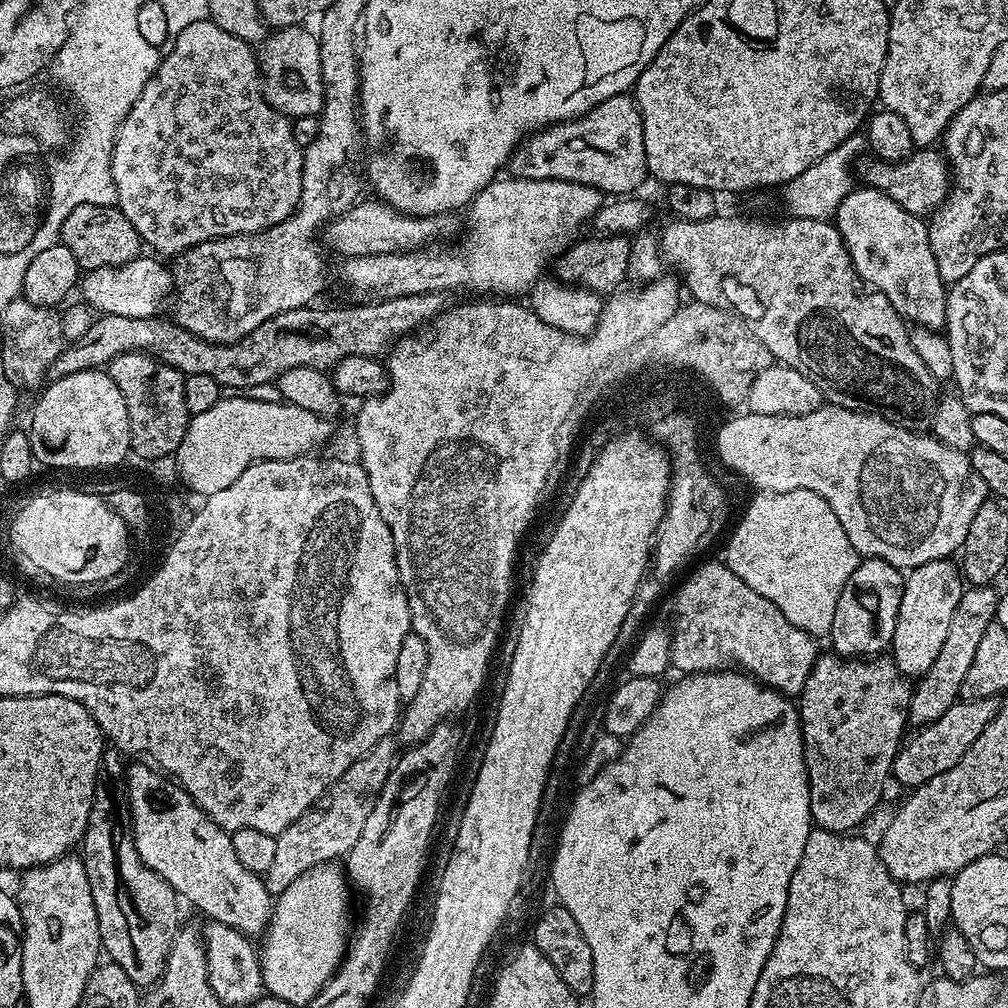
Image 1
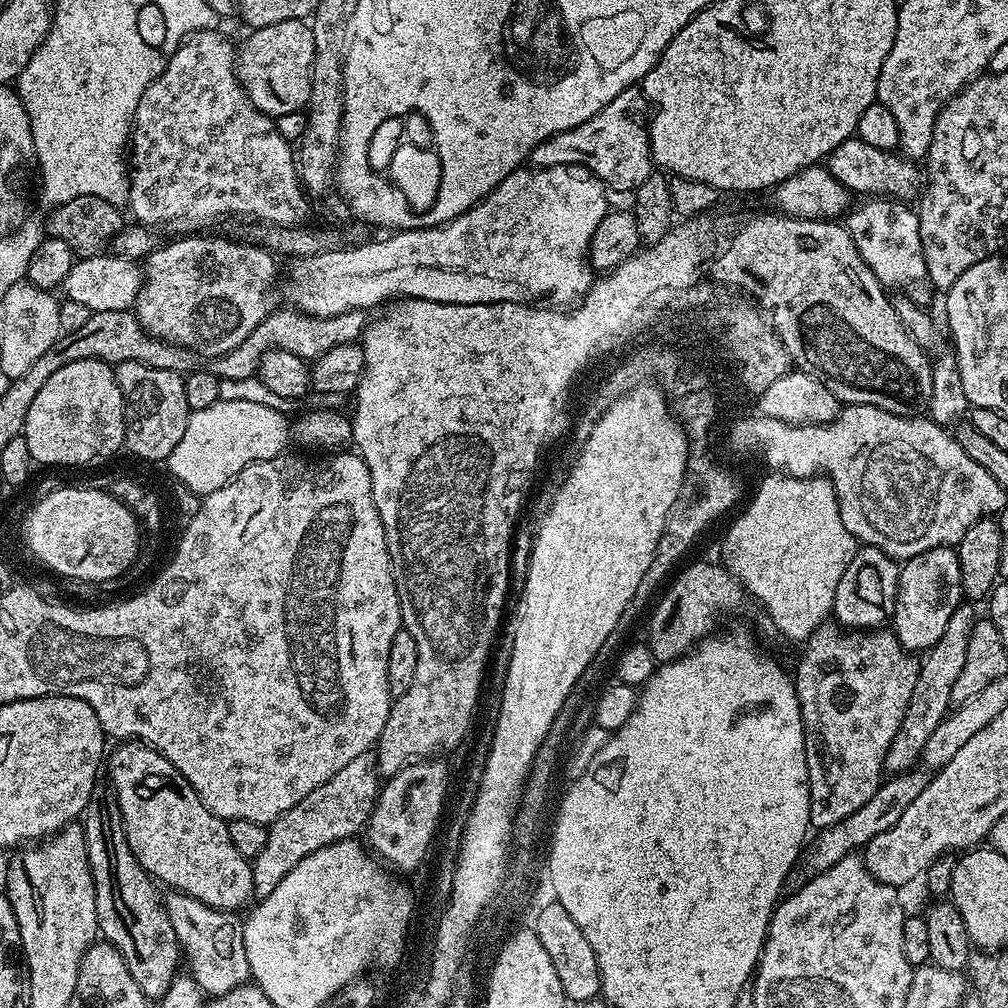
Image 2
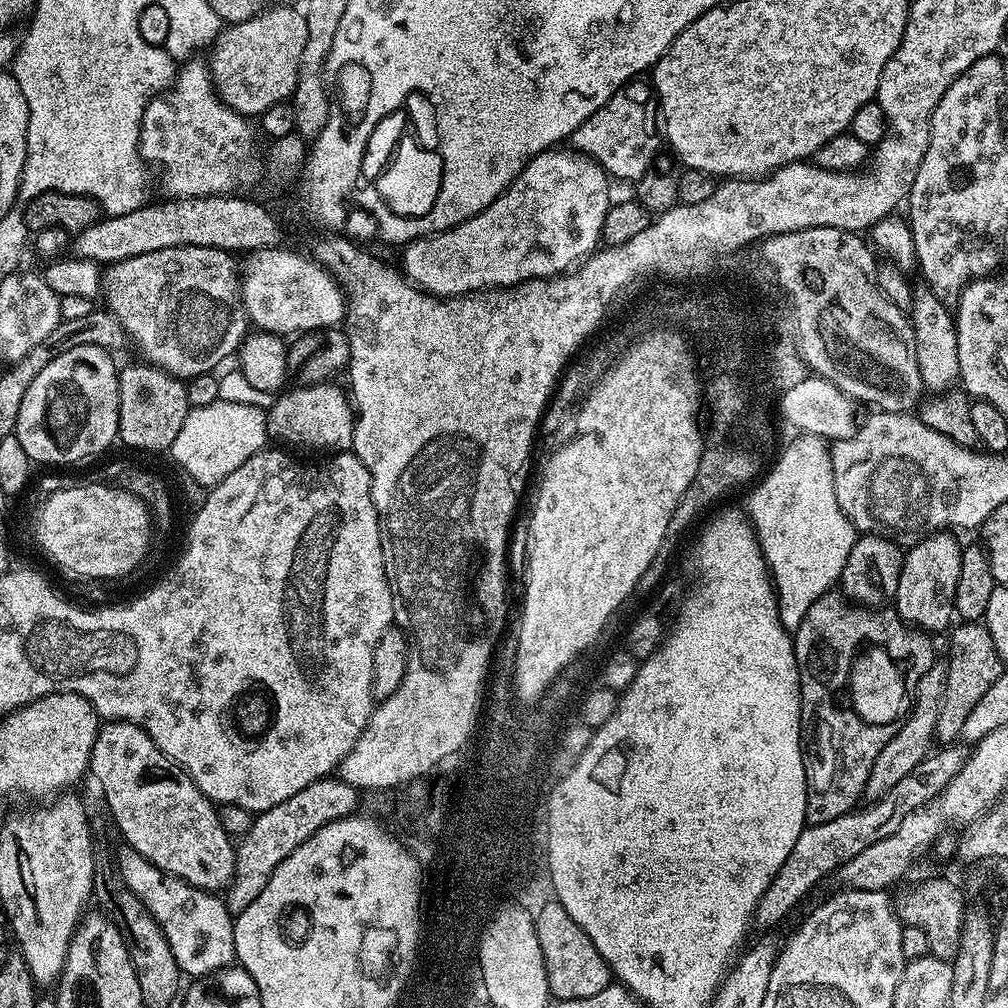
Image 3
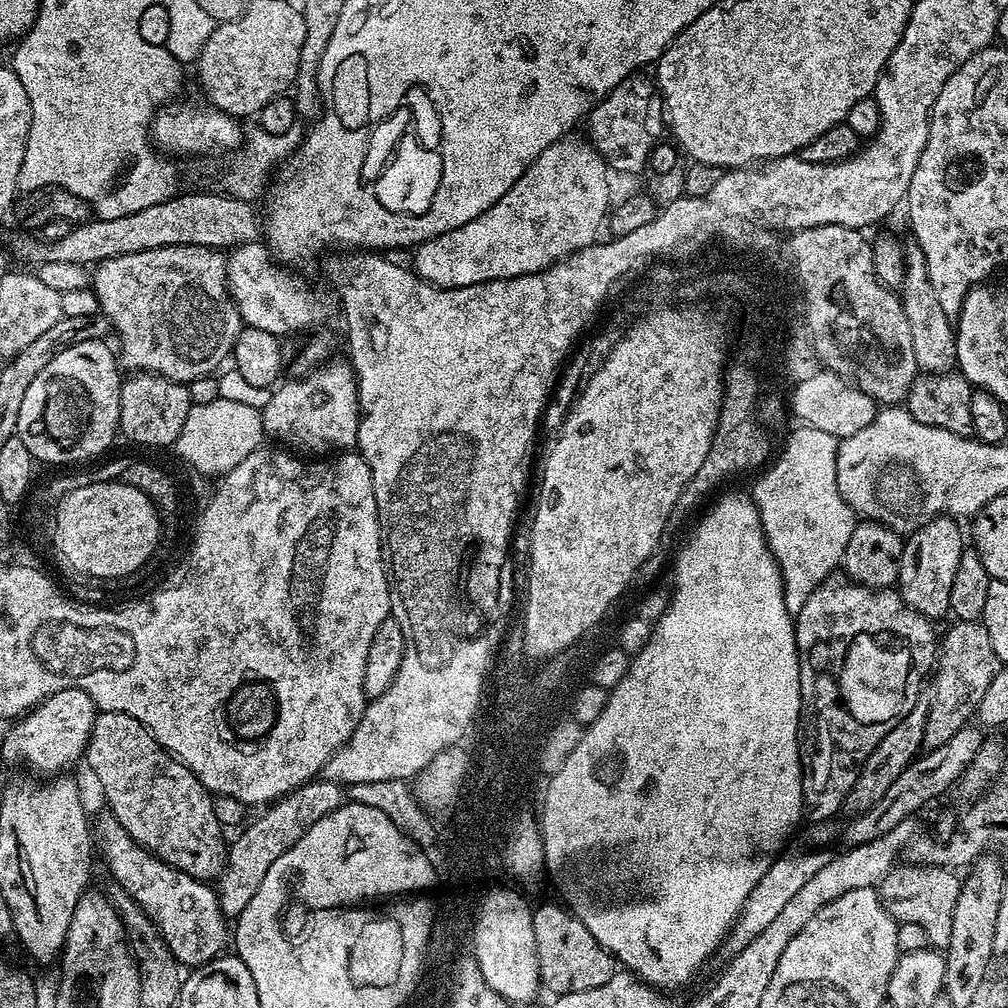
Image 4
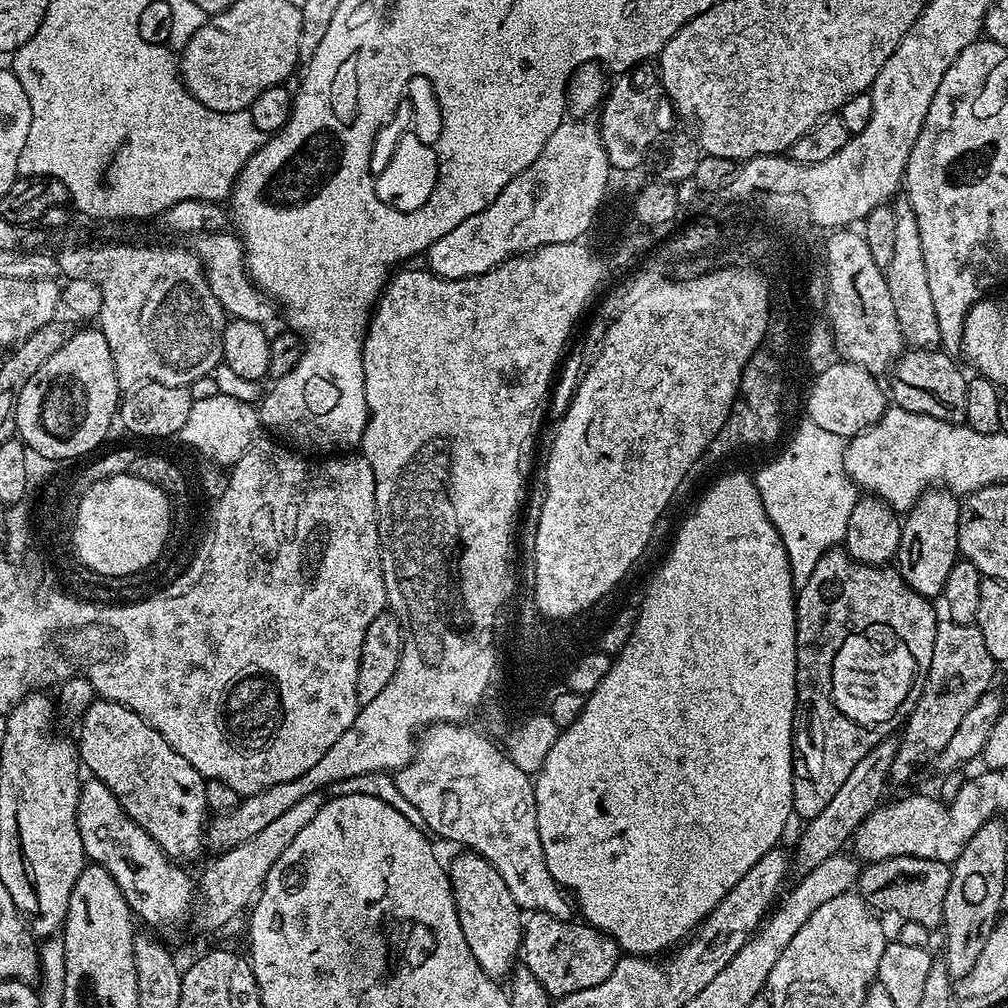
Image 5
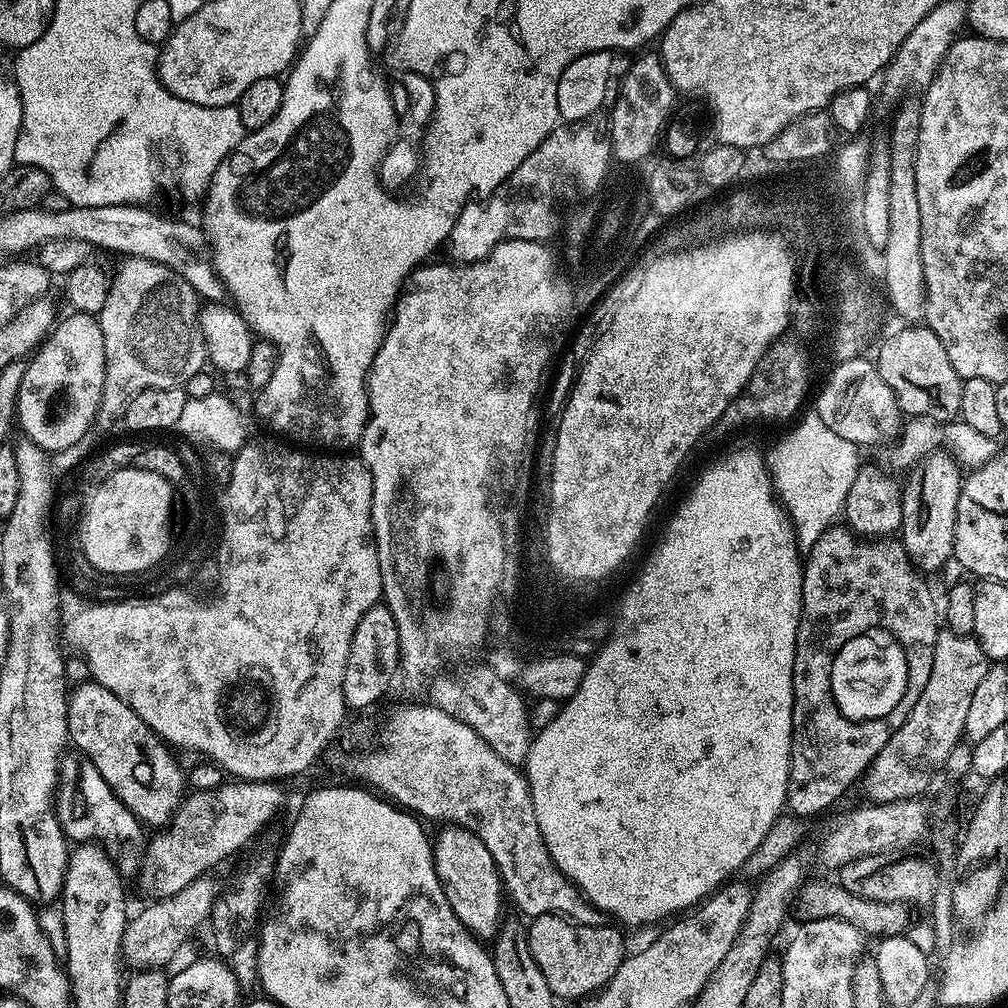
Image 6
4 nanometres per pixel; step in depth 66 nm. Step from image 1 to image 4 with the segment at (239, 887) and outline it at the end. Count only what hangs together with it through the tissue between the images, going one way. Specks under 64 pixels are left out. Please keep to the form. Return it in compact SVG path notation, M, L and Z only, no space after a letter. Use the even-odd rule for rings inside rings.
M97 711L96 720L93 722L92 733L88 739L88 750L86 753L86 764L92 767L92 772L96 775L98 783L104 787L104 796L108 799L107 807L110 809L114 818L118 818L120 825L128 831L130 838L134 838L134 842L138 842L145 848L147 852L153 852L162 862L166 862L171 868L182 870L186 874L190 874L195 880L202 880L205 882L212 882L219 877L220 873L224 871L226 863L226 840L220 837L222 827L218 818L214 814L214 806L212 805L213 797L210 795L207 788L202 786L202 782L198 782L198 778L189 770L186 765L175 756L171 756L166 749L153 738L147 728L143 728L135 718L125 712L101 712Z

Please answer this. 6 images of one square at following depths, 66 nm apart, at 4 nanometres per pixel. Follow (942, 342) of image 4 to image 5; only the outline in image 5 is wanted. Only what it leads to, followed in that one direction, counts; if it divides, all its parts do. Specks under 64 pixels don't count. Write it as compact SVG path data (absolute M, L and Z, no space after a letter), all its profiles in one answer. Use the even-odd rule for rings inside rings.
M907 195L895 197L892 213L895 223L894 258L890 260L886 275L900 333L912 348L935 349L940 343L938 318L934 315L934 298L930 295L930 282L926 279L926 262L922 255L922 238L918 235L918 218L914 218L914 206L910 206Z

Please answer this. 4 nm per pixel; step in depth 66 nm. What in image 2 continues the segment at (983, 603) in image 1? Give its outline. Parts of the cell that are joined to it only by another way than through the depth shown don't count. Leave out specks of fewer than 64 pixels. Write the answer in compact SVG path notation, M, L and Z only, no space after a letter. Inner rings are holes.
M972 602L959 604L954 610L954 614L950 614L946 634L942 634L942 638L938 638L938 642L923 653L918 670L918 682L914 682L914 691L910 694L910 706L906 706L902 726L898 726L898 734L894 734L894 738L886 750L885 773L899 774L913 769L920 760L920 754L926 746L930 734L934 734L934 730L938 730L938 726L953 707L954 682L958 679L958 674L962 674L962 665L966 662L970 630L974 630L978 619L976 608L977 605Z

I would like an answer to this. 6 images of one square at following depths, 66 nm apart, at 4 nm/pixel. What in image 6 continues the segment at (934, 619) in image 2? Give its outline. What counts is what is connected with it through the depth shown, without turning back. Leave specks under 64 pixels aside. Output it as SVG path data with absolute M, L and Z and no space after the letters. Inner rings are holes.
M929 454L919 461L920 468L913 470L902 488L902 526L898 539L904 545L906 554L916 571L921 574L936 572L947 560L953 559L954 526L956 525L956 511L958 510L958 494L962 483L961 467L948 454Z

